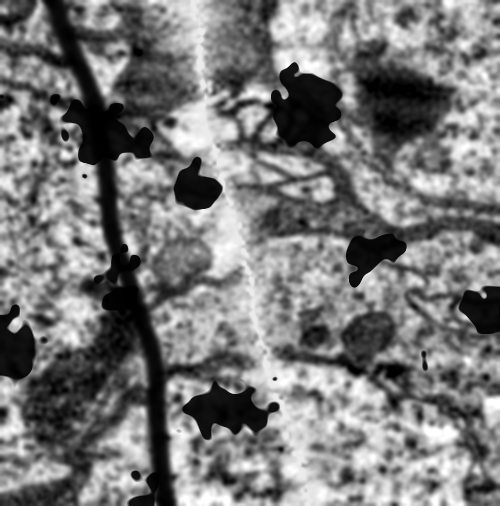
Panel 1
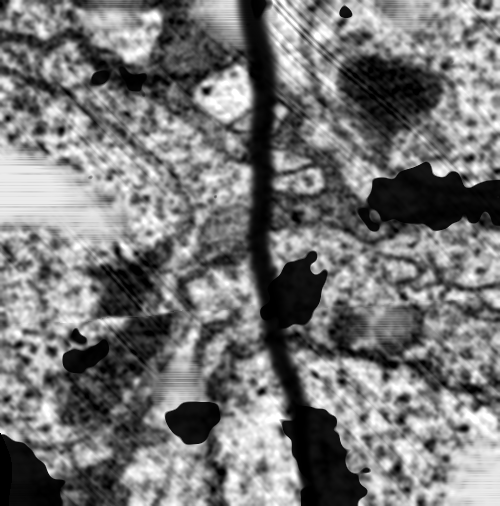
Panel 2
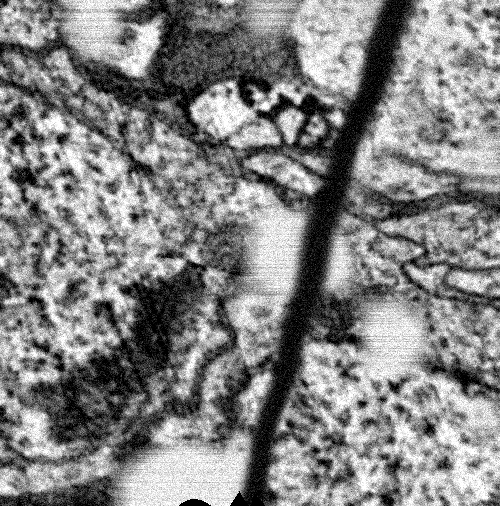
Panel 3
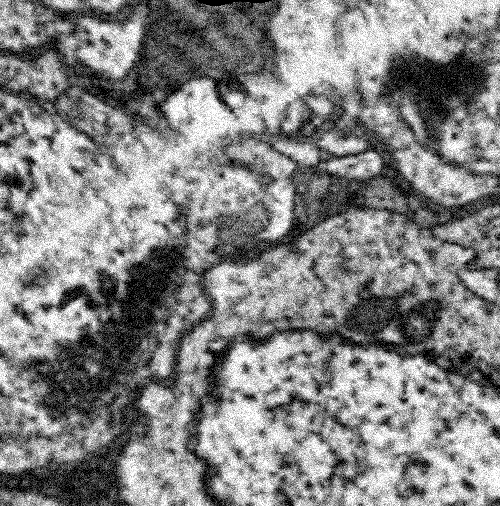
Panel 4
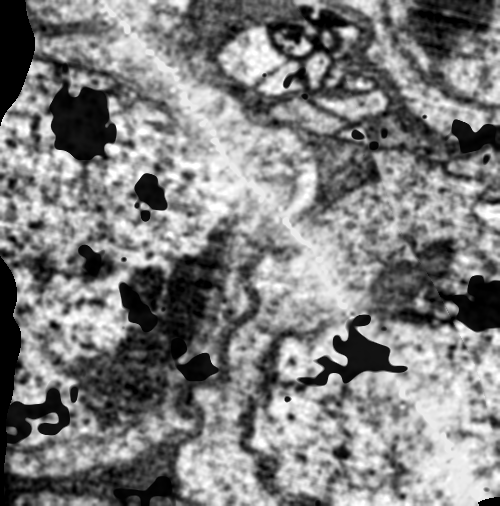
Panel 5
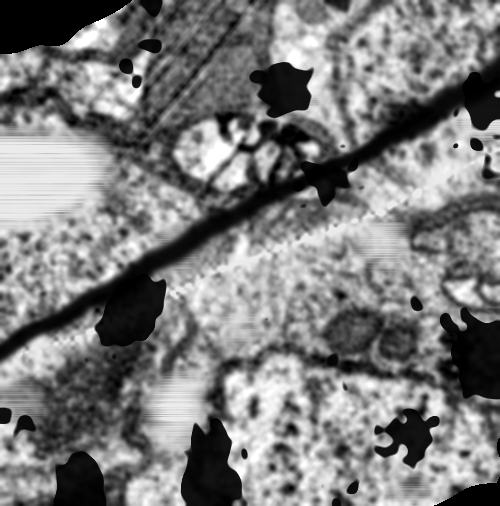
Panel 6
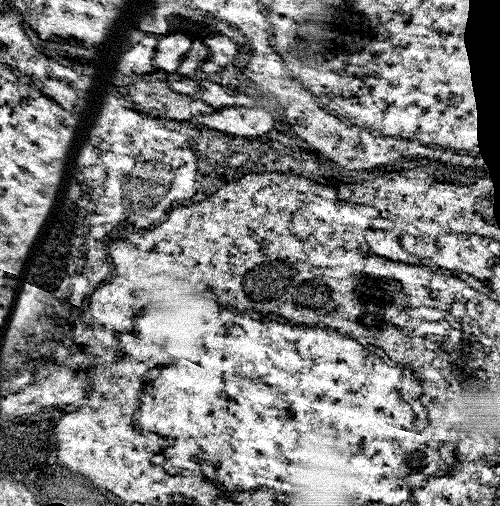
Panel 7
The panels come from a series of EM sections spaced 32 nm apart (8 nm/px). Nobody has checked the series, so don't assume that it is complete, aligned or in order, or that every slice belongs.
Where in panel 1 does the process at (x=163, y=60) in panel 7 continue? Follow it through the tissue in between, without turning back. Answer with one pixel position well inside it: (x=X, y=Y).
(x=252, y=115)

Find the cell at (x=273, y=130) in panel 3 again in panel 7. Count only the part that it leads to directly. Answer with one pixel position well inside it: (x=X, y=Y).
(x=138, y=61)

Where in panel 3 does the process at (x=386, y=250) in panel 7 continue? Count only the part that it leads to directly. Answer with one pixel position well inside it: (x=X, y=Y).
(x=431, y=277)

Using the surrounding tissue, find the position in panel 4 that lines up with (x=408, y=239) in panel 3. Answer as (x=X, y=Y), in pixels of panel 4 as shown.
(x=460, y=244)

